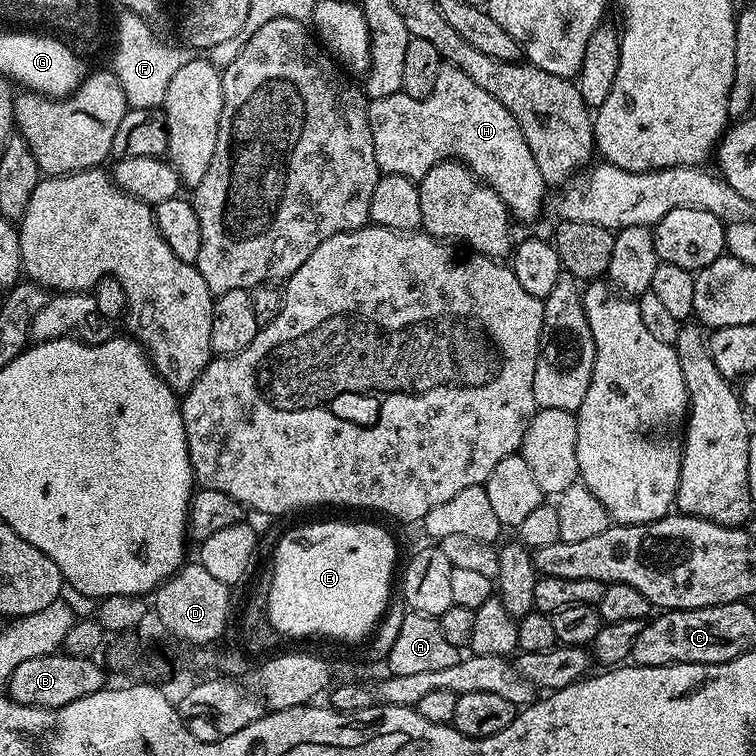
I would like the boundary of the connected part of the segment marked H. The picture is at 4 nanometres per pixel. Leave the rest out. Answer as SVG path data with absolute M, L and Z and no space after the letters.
M449 64L441 65L434 88L425 99L416 99L405 92L395 92L368 105L370 134L374 138L374 158L381 173L390 176L405 176L419 182L429 170L444 160L455 160L467 165L485 184L490 184L502 198L509 215L517 221L532 220L540 212L548 186L539 173L538 162L526 143L517 120L492 94L478 86L460 68Z

